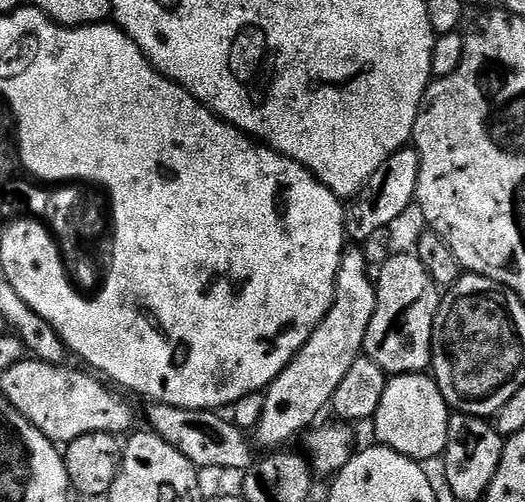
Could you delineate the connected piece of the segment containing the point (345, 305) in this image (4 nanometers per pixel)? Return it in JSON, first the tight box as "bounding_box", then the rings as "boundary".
{"bounding_box":[256,246,378,449],"boundary":[[[347,246],[342,255],[338,270],[338,288],[334,294],[334,303],[330,307],[330,312],[324,317],[324,321],[320,321],[320,325],[312,333],[312,337],[308,337],[306,344],[298,350],[296,357],[292,357],[290,364],[277,375],[274,382],[264,392],[266,397],[264,413],[258,422],[256,436],[258,435],[259,441],[268,447],[266,449],[281,448],[283,446],[281,443],[296,438],[298,434],[299,438],[307,429],[313,428],[319,422],[318,414],[325,407],[327,410],[333,404],[336,389],[340,389],[340,381],[344,381],[348,369],[352,369],[352,365],[363,354],[368,325],[372,321],[372,313],[376,313],[378,288],[375,276],[372,274],[372,267],[370,271],[370,263],[366,260],[365,253],[358,247],[361,246]]]}

